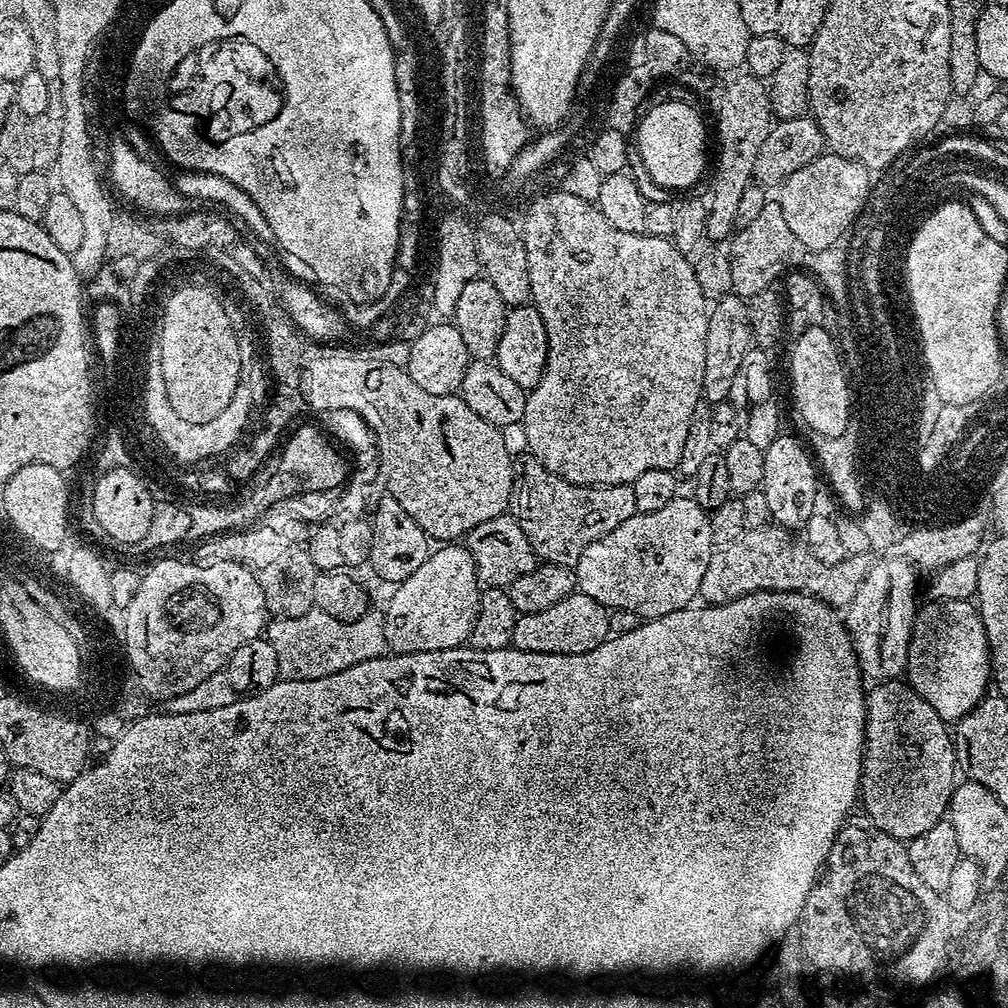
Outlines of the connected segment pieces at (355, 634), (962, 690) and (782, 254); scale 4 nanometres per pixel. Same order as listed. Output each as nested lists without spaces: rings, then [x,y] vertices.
[[[319,610],[289,620],[273,619],[267,625],[266,638],[274,646],[274,654],[278,656],[278,670],[285,680],[324,678],[368,660],[382,648],[382,628],[377,621],[375,624],[372,618],[365,618],[347,624]]]
[[[954,600],[943,605],[940,625],[936,628],[936,641],[932,644],[932,657],[924,664],[924,677],[920,680],[919,695],[945,722],[959,722],[985,699],[988,680],[993,679],[994,665],[988,647],[988,632],[984,629],[975,603]]]
[[[770,202],[762,208],[762,214],[750,222],[750,226],[739,229],[731,237],[730,245],[732,249],[727,249],[727,256],[730,258],[730,278],[732,279],[732,291],[741,298],[751,298],[769,291],[776,283],[783,281],[789,270],[797,267],[796,259],[802,256],[802,249],[798,238],[794,238],[794,230],[786,222],[786,214],[782,214],[782,206],[778,202]]]

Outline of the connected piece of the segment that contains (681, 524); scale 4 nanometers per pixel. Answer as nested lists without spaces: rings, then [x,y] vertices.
[[[677,495],[676,499],[666,502],[662,510],[637,512],[622,522],[618,530],[610,530],[610,534],[598,538],[598,542],[590,542],[574,569],[579,591],[609,610],[626,610],[630,614],[638,614],[645,621],[657,620],[689,607],[699,597],[702,574],[706,574],[714,545],[710,534],[709,513],[698,506],[694,498],[685,496]]]

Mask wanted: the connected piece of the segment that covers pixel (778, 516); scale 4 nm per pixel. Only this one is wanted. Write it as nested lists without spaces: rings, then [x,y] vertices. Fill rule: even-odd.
[[[781,434],[764,449],[766,478],[762,490],[766,494],[766,502],[770,505],[773,521],[779,527],[789,530],[803,530],[806,522],[810,522],[810,518],[818,512],[816,508],[818,468],[809,449],[805,445],[804,448],[794,437]]]

